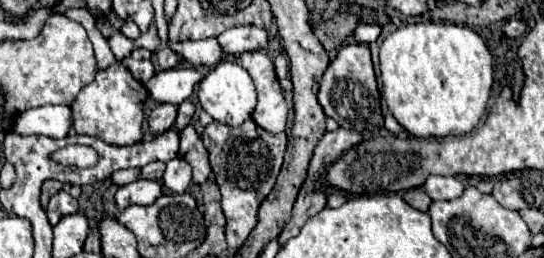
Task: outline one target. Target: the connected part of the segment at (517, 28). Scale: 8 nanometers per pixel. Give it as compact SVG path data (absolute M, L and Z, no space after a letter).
M510 19L510 21L506 21L506 25L504 25L504 35L506 37L520 37L522 33L526 31L526 25L522 23L522 21L518 21L518 19Z

